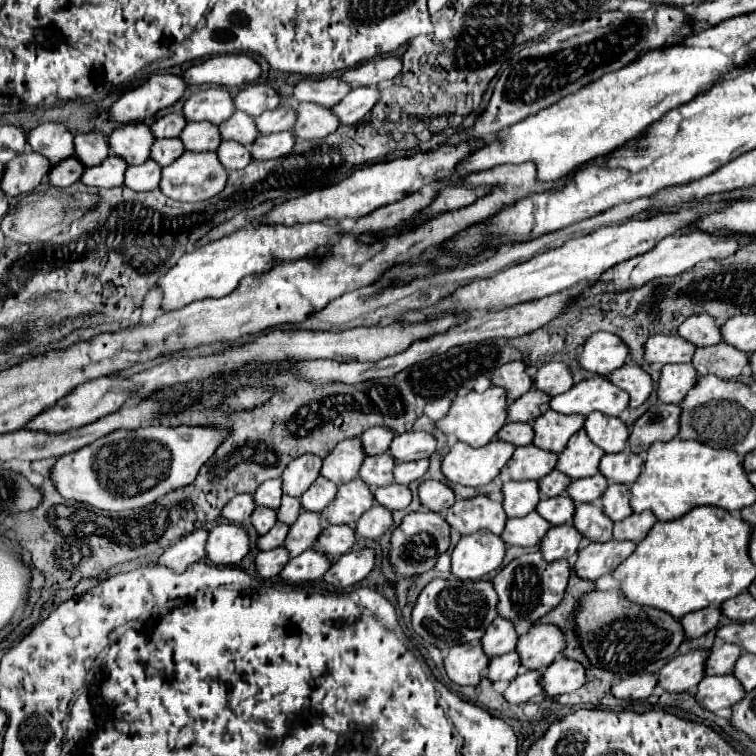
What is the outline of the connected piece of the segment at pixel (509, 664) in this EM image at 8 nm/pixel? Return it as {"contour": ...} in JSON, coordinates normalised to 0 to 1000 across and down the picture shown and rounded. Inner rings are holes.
{"contour":[[[672,862],[672,865],[656,868],[648,873],[643,894],[651,902],[659,902],[659,899],[675,902],[685,894],[685,889],[688,889],[688,868],[685,868],[685,862]]]}

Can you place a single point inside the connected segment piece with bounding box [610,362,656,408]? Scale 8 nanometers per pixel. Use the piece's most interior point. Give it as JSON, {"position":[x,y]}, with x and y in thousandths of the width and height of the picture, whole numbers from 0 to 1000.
{"position":[841,504]}

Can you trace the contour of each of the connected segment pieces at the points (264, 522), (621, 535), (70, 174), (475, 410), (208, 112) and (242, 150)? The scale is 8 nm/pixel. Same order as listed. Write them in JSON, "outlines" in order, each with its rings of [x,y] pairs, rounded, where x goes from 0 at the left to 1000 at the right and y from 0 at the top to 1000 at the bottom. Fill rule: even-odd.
{"outlines":[[[[341,669],[333,680],[333,693],[341,701],[341,706],[352,706],[365,693],[365,688],[368,688],[368,680],[365,675],[357,675],[357,672]]],[[[839,677],[836,683],[812,690],[812,712],[815,714],[836,714],[836,717],[847,717],[860,698],[870,690],[870,685],[862,677]]],[[[93,206],[87,212],[79,212],[63,230],[63,238],[69,246],[77,249],[87,249],[95,246],[98,241],[106,238],[106,233],[111,230],[111,217],[103,212],[103,206]]],[[[632,497],[624,508],[624,516],[619,516],[619,521],[606,521],[606,526],[598,532],[595,545],[585,556],[579,556],[577,563],[587,574],[601,574],[608,585],[616,585],[619,590],[635,593],[646,587],[669,561],[669,545],[672,545],[669,516],[652,511],[646,497]]],[[[272,116],[272,119],[254,124],[246,132],[241,151],[246,153],[246,159],[257,159],[257,161],[272,159],[272,161],[294,164],[310,151],[310,146],[312,140],[310,140],[310,127],[304,119]]],[[[310,185],[294,188],[286,201],[288,201],[288,209],[291,209],[294,220],[299,220],[302,225],[320,225],[333,212],[331,198],[325,193],[320,193],[320,190],[310,188]]]]}

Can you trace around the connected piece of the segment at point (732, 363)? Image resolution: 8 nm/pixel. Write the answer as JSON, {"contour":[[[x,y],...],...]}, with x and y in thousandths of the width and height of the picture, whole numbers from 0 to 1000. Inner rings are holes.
{"contour":[[[952,452],[950,458],[921,460],[915,481],[926,497],[944,495],[966,503],[979,497],[981,487],[992,481],[992,471],[976,460],[966,460],[966,455]]]}

